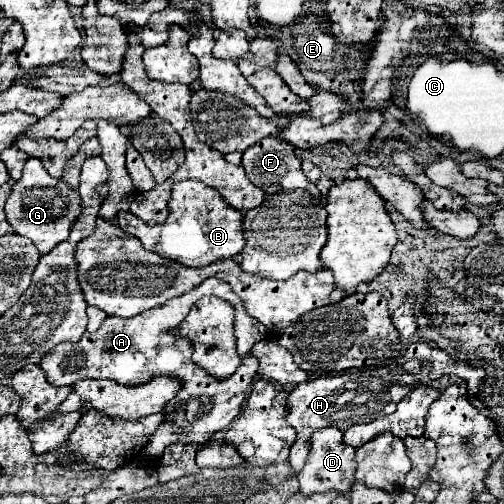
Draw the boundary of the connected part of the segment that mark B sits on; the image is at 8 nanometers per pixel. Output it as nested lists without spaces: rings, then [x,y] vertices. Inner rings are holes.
[[[197,180],[178,182],[173,185],[168,206],[169,215],[163,224],[149,227],[137,216],[131,216],[129,210],[119,212],[117,224],[123,230],[127,230],[127,234],[139,238],[145,250],[155,252],[159,256],[167,256],[169,260],[175,260],[189,268],[205,268],[207,264],[213,264],[215,260],[221,258],[237,258],[237,254],[243,250],[245,246],[245,238],[241,232],[243,214],[223,204],[217,190]],[[201,192],[205,192],[205,216]]]

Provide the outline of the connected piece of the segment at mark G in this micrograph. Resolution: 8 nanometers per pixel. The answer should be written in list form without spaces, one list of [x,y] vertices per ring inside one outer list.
[[[29,158],[23,168],[23,178],[13,184],[13,192],[5,202],[5,214],[13,230],[21,236],[27,236],[39,254],[51,252],[59,242],[67,240],[71,226],[79,218],[81,198],[71,190],[63,180],[49,176],[43,164],[37,158]]]

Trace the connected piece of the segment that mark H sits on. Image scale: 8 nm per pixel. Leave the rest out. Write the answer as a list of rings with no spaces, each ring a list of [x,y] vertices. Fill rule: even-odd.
[[[415,342],[405,350],[401,358],[393,360],[391,364],[377,366],[377,368],[363,368],[363,370],[355,370],[349,374],[337,374],[337,376],[327,376],[327,378],[309,380],[305,384],[297,384],[287,396],[287,422],[297,432],[295,444],[291,446],[291,454],[289,454],[289,464],[293,472],[297,474],[307,459],[307,452],[303,452],[303,436],[309,436],[323,426],[335,426],[345,432],[347,428],[355,424],[369,424],[385,414],[395,412],[395,406],[399,404],[399,400],[407,396],[411,390],[429,386],[433,380],[441,378],[443,374],[465,378],[469,384],[471,396],[479,392],[479,384],[485,378],[485,372],[481,368],[471,368],[465,362],[453,360],[439,348],[429,348],[423,342]],[[353,386],[369,386],[369,398],[365,396],[365,392]]]

